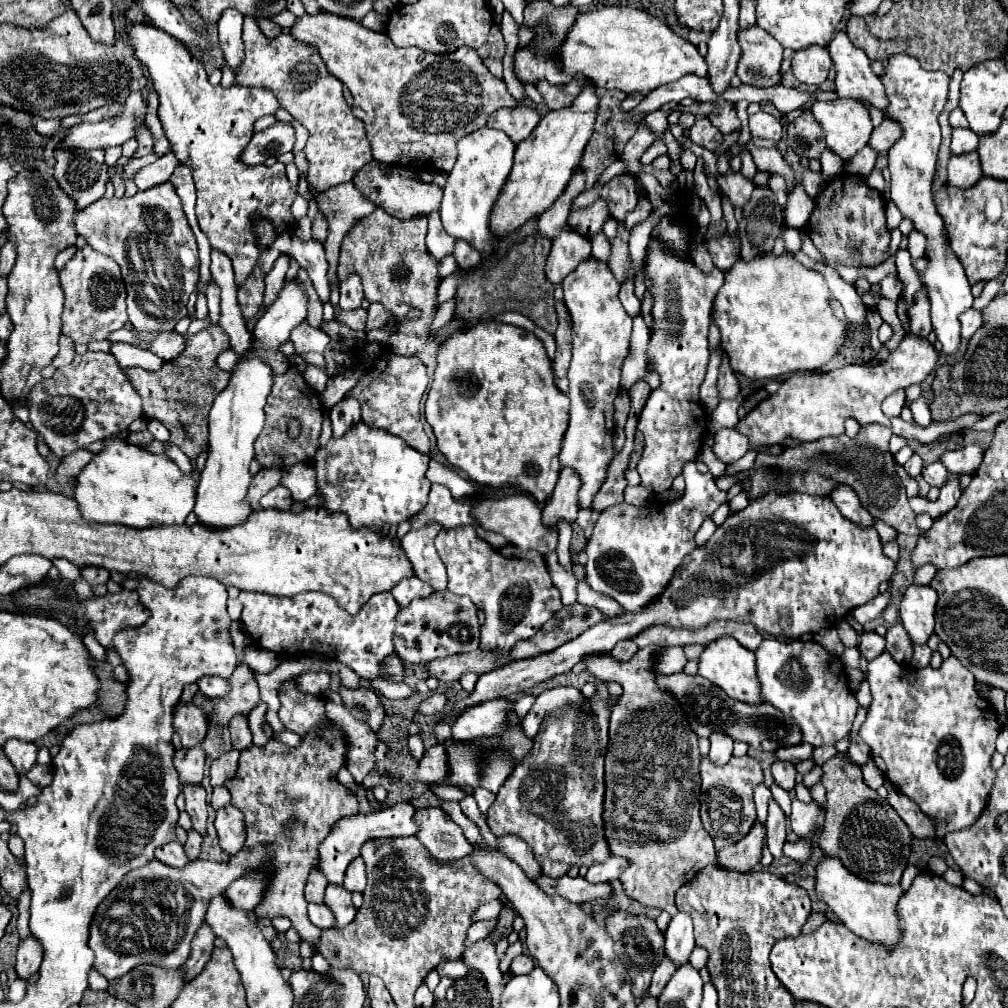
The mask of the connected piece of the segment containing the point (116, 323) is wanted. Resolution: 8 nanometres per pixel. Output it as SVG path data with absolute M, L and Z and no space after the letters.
M90 246L76 250L66 268L60 272L60 286L64 290L64 310L62 310L62 334L74 342L88 344L92 340L106 340L114 330L128 324L126 314L126 286L120 276L120 266L116 262Z

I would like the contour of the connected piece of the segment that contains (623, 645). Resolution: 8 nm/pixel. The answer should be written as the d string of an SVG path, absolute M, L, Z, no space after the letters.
M620 640L610 654L612 654L612 658L616 658L618 662L624 662L624 660L630 660L630 658L636 654L636 650L638 650L638 646L634 644L634 640Z

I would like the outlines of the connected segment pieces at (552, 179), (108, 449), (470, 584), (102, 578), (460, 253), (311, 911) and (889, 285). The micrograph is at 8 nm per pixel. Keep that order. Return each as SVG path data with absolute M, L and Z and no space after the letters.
M584 84L574 106L566 110L548 112L534 128L530 138L520 142L520 146L516 146L514 166L510 170L508 182L504 182L504 190L500 192L500 198L496 200L496 208L492 210L490 218L492 236L496 240L510 236L518 228L522 228L528 220L538 218L564 192L570 176L574 174L576 164L580 162L586 142L592 136L596 110L598 110L596 88L592 84Z
M112 438L106 442L104 450L98 452L92 462L78 474L74 482L74 498L80 504L80 512L86 520L120 524L128 528L152 528L162 524L184 524L186 516L194 510L196 484L190 474L184 474L170 458L164 454L150 454L126 440Z
M478 524L440 530L436 536L436 550L448 568L448 590L454 594L468 594L486 614L480 626L480 650L492 652L500 668L512 662L510 652L516 642L532 638L562 608L562 602L540 552L522 552L512 544L496 550L476 536L476 528Z
M84 566L84 568L80 568L80 572L82 572L82 576L84 576L92 586L94 586L94 584L106 584L108 578L110 578L110 572L104 570L104 568L100 568L100 566Z
M458 240L456 246L454 246L454 252L452 256L456 258L456 264L460 270L470 270L470 268L476 268L480 262L482 262L482 256L476 248L472 248L468 242L464 240Z
M308 904L308 918L310 918L312 924L318 926L320 930L330 930L330 928L334 928L332 912L330 912L328 906L324 906L324 904Z
M889 275L880 282L881 296L897 302L902 292L903 285L896 276Z

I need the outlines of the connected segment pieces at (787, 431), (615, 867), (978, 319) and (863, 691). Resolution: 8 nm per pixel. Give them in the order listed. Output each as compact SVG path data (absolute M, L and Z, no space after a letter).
M906 334L896 350L890 352L886 362L874 366L852 364L836 372L818 374L818 372L798 372L790 376L778 392L762 400L746 418L736 424L736 430L748 436L754 448L782 444L786 438L798 442L814 442L824 436L844 434L844 420L854 418L860 426L866 424L884 424L890 426L890 420L882 414L880 406L886 396L900 388L920 384L936 368L938 352L928 340Z
M608 858L604 864L596 864L596 866L590 866L584 880L592 882L592 884L598 884L598 882L612 882L620 876L620 872L628 866L628 860L626 858Z
M966 310L966 312L962 312L960 316L960 324L962 324L962 330L960 330L960 336L964 338L964 340L968 340L968 338L972 338L972 334L982 326L982 312L976 312L976 310Z
M866 680L862 682L862 686L860 686L858 694L856 694L856 700L858 700L858 704L860 704L864 710L868 710L868 706L870 706L870 702L872 702L872 696L870 696L870 686L868 686Z

